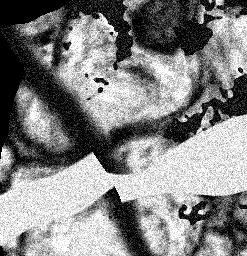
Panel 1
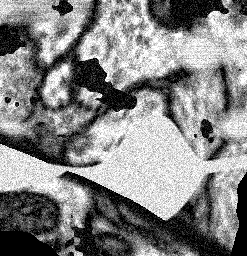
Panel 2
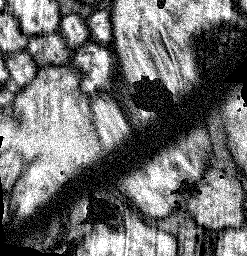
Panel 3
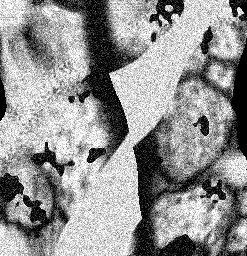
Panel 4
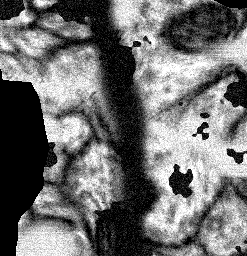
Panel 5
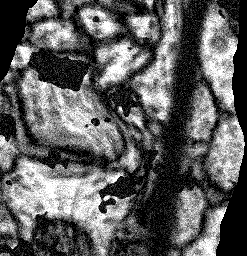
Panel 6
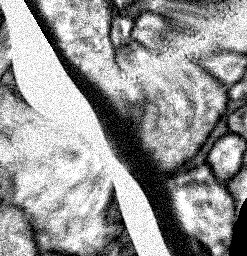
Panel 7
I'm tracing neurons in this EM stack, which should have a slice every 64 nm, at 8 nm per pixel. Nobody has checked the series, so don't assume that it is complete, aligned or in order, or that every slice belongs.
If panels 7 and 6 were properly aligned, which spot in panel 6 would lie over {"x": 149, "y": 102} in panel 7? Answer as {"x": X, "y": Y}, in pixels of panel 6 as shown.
{"x": 93, "y": 91}

